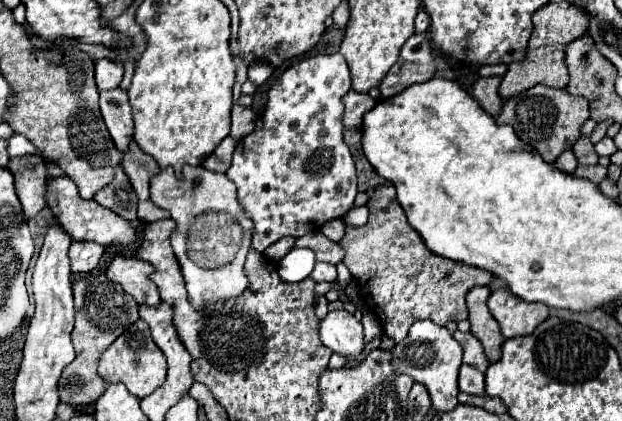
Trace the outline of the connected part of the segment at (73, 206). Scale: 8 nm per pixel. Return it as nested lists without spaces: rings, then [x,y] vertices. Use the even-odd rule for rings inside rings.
[[[67,177],[49,179],[45,199],[47,199],[47,205],[51,207],[53,215],[59,219],[61,227],[75,241],[93,241],[93,243],[109,247],[109,245],[127,245],[127,243],[133,243],[137,239],[137,233],[135,233],[135,229],[133,229],[133,225],[129,221],[125,221],[123,217],[115,215],[111,209],[101,207],[95,201],[81,199],[75,183],[71,179],[67,179]]]

